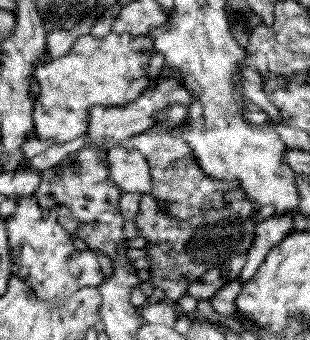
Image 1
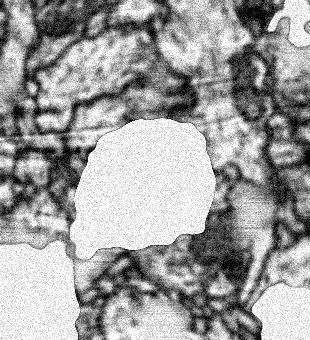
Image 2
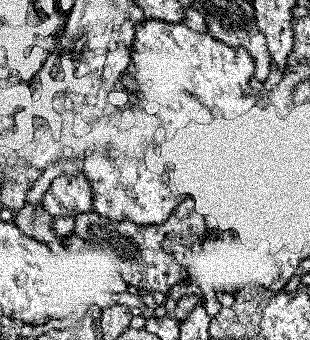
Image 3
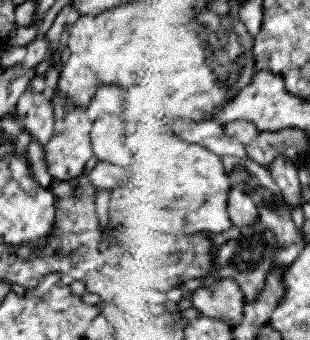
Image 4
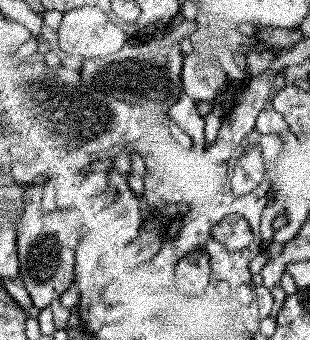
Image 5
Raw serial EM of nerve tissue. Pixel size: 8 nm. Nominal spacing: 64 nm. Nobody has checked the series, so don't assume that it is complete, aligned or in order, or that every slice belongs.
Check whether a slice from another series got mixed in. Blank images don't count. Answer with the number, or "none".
5

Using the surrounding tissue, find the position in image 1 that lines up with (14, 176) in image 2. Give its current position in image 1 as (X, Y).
(1, 182)

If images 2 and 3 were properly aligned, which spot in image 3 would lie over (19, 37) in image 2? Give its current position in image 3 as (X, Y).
(272, 32)

